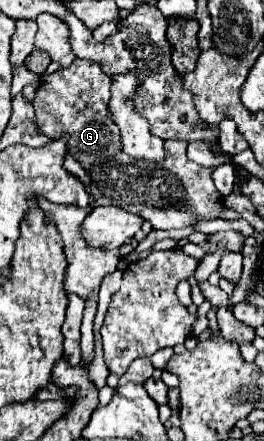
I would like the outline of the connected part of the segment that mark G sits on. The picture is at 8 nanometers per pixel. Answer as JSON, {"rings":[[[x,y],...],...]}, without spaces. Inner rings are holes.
{"rings":[[[75,59],[67,69],[59,69],[53,75],[41,75],[41,83],[33,99],[37,125],[51,139],[59,137],[61,133],[67,133],[69,155],[75,157],[85,169],[89,169],[121,151],[119,129],[109,117],[107,109],[109,97],[111,77],[103,73],[101,65],[85,59]]]}

